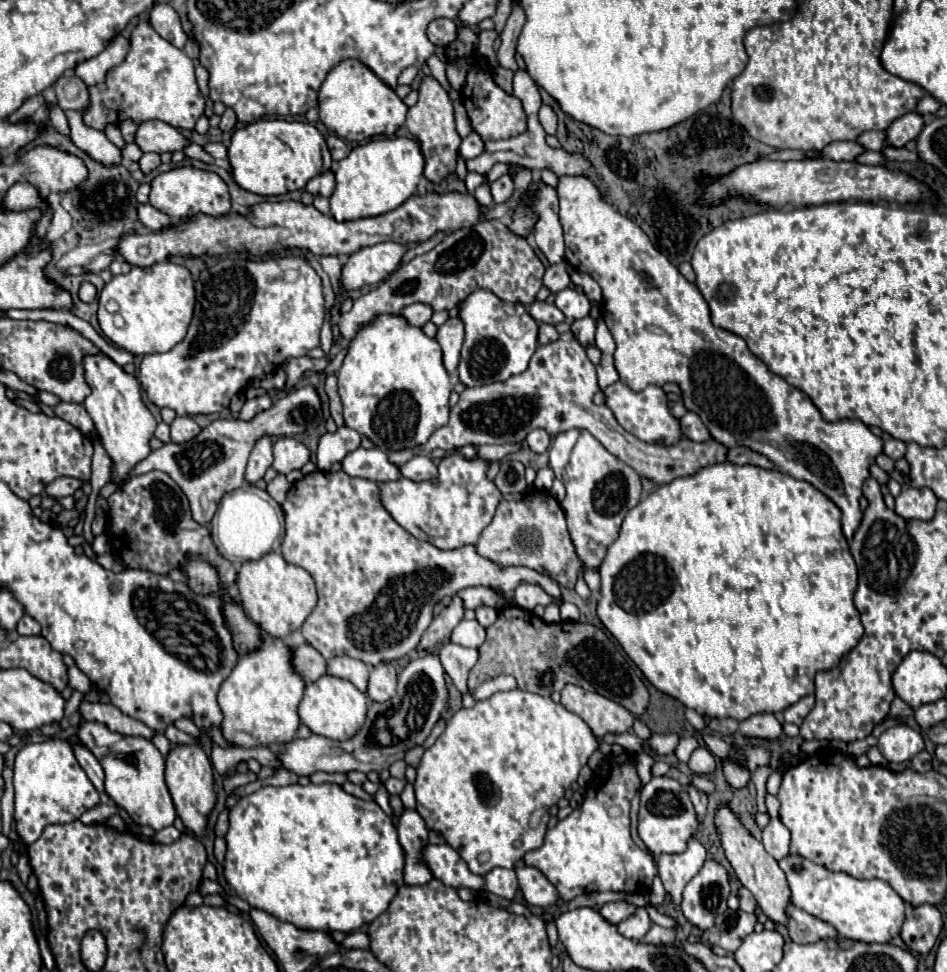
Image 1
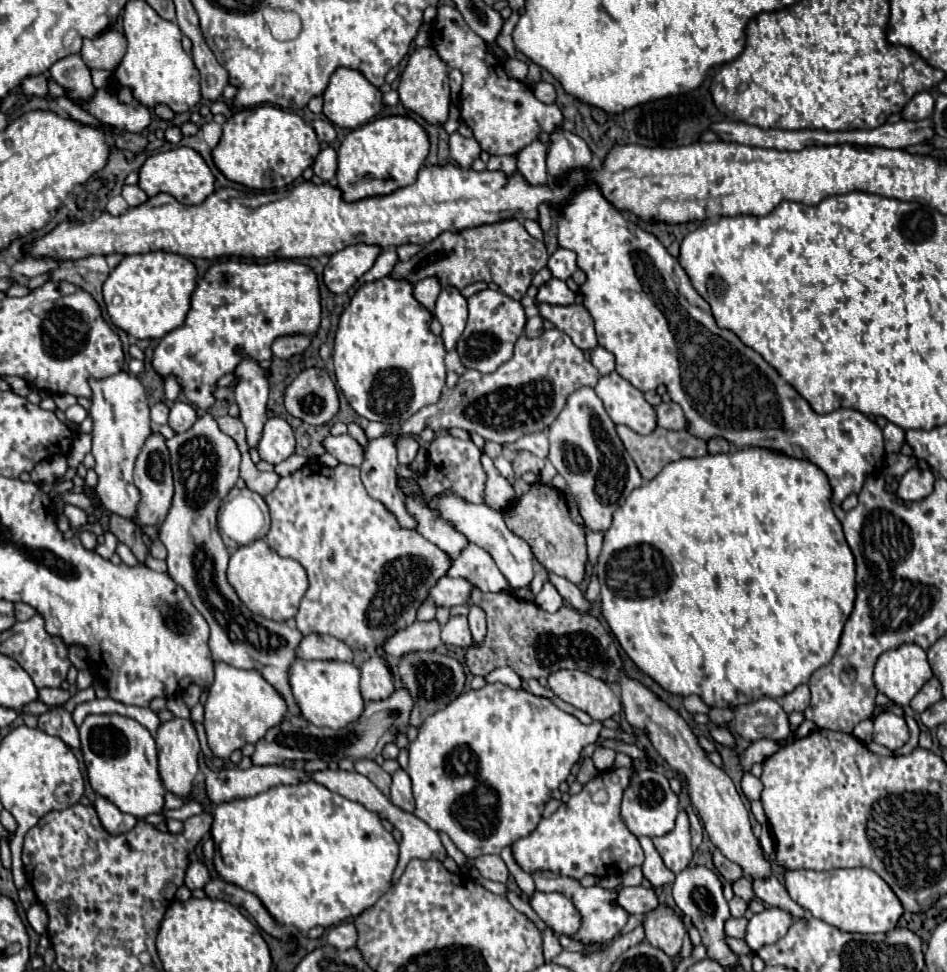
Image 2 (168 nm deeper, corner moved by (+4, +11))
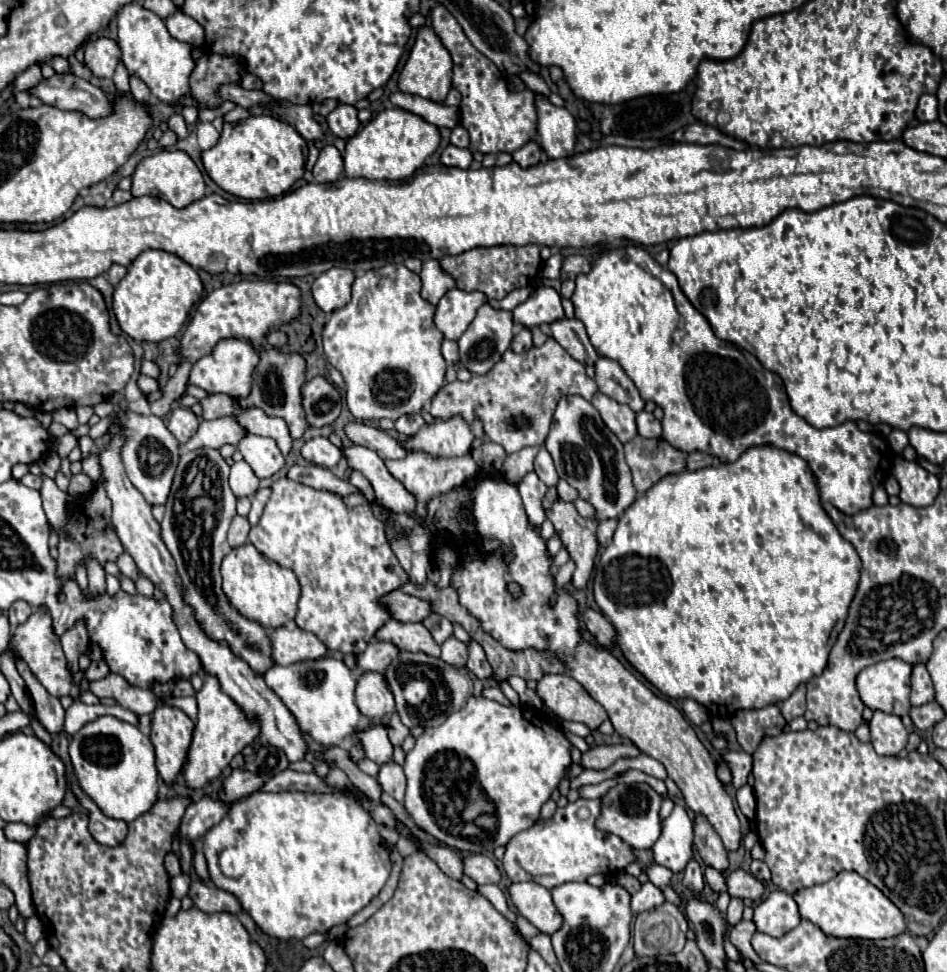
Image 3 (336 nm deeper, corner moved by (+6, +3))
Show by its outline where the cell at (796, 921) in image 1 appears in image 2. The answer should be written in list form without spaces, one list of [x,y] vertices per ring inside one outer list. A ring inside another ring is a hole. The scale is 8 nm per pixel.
[[[772,875],[766,881],[752,881],[752,889],[756,897],[766,905],[766,907],[776,907],[776,909],[786,909],[794,919],[802,919],[806,911],[790,899],[786,887]]]

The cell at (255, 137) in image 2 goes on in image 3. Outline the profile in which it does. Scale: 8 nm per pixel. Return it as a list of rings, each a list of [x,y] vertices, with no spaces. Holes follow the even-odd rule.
[[[258,115],[234,125],[224,123],[220,141],[212,149],[202,151],[202,165],[226,193],[254,201],[286,193],[304,175],[306,157],[308,145],[292,125],[272,115]]]

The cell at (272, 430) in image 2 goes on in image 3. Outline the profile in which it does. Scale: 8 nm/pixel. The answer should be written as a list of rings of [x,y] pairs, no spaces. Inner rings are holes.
[[[246,435],[240,441],[238,451],[244,455],[244,461],[250,465],[254,475],[260,479],[272,477],[276,471],[284,467],[284,457],[270,437]]]

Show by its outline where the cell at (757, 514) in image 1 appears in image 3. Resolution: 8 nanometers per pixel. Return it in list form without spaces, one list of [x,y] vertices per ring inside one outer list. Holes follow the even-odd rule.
[[[772,445],[750,447],[734,463],[720,463],[700,471],[682,471],[660,479],[624,511],[614,531],[614,539],[602,555],[604,557],[600,557],[594,575],[594,597],[604,617],[616,627],[616,643],[624,657],[660,693],[672,699],[694,699],[718,717],[730,717],[740,709],[758,709],[780,703],[788,699],[800,683],[820,675],[826,667],[828,653],[844,627],[848,607],[860,579],[860,557],[856,555],[854,547],[842,539],[832,519],[822,509],[818,489],[806,461]],[[664,565],[670,577],[664,577]],[[844,565],[848,565],[848,569],[844,569]]]

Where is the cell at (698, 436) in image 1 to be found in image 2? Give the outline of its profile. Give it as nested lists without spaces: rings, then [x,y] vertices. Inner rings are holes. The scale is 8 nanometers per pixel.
[[[660,403],[656,409],[658,425],[664,429],[688,429],[690,421],[686,421],[686,415],[682,413],[678,403]]]

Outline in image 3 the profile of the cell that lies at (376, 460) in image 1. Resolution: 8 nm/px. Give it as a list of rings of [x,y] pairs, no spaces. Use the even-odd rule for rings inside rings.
[[[316,437],[316,439],[306,441],[300,453],[308,463],[320,465],[326,469],[338,465],[338,461],[342,457],[342,451],[338,447],[334,447],[326,437]]]

